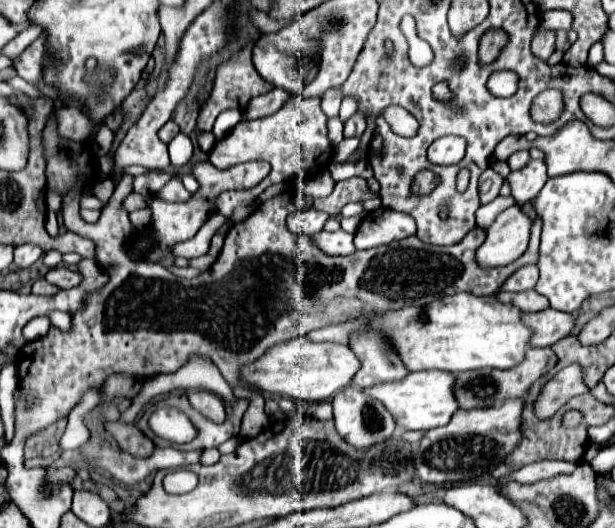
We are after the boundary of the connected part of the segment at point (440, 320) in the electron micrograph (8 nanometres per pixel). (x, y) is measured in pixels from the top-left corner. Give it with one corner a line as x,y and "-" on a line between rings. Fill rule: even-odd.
458,292
442,300
432,302
426,310
404,308
384,318
348,318
342,324
326,326
308,332
310,342
338,342
348,344
348,332
356,330
360,322
372,322
378,330
384,330
392,338
402,362
408,370
446,370
446,372
466,372
478,368
514,368
526,358
534,330
522,322
522,312
512,304
498,302
496,296
474,296
468,292

